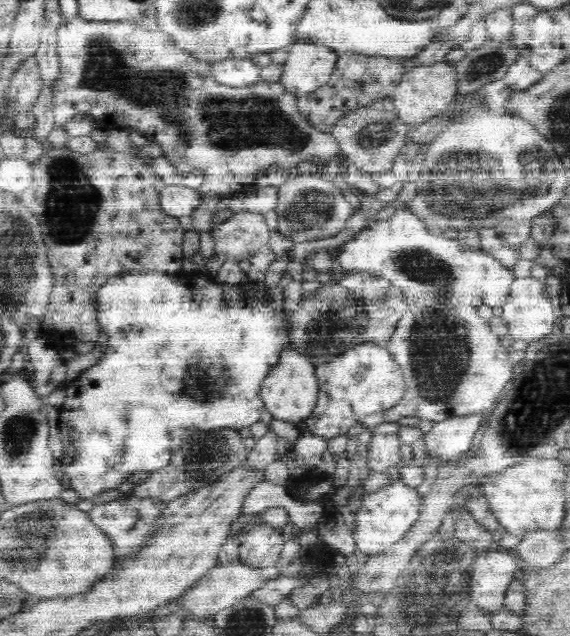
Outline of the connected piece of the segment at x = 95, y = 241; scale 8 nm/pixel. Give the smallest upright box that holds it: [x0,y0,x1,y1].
[21,147,185,342]

